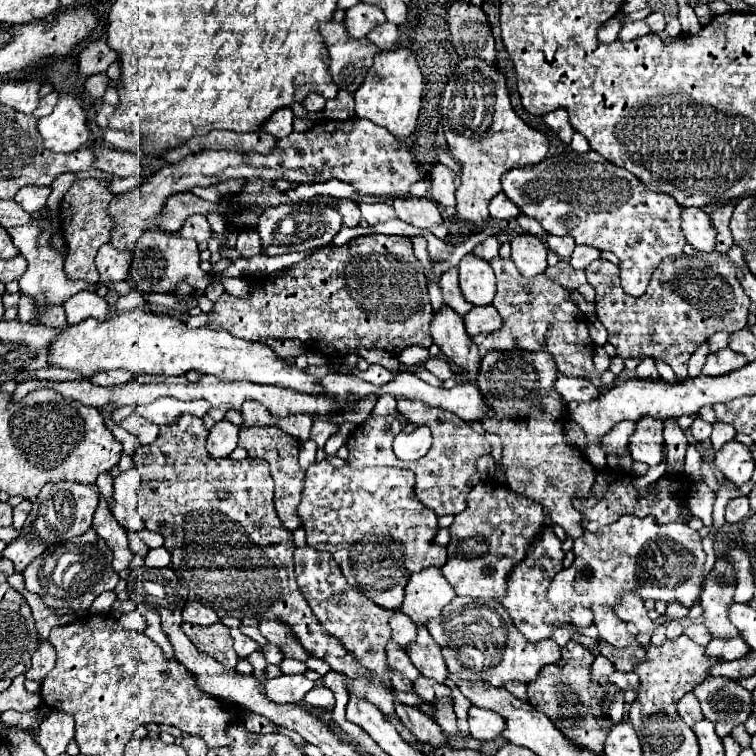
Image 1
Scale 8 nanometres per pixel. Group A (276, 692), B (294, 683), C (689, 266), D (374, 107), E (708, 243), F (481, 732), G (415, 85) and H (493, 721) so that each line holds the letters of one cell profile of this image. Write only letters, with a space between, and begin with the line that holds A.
A B
C
D G
E
F H

